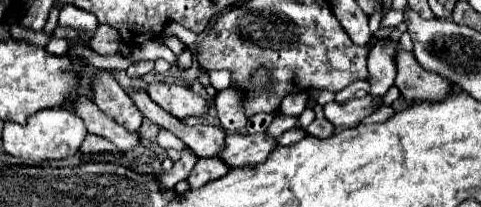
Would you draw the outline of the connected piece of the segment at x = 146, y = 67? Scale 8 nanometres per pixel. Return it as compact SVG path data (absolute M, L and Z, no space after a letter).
M137 61L137 63L129 65L127 75L129 75L129 77L143 77L143 75L151 73L153 69L155 69L155 63L153 63L153 61Z

